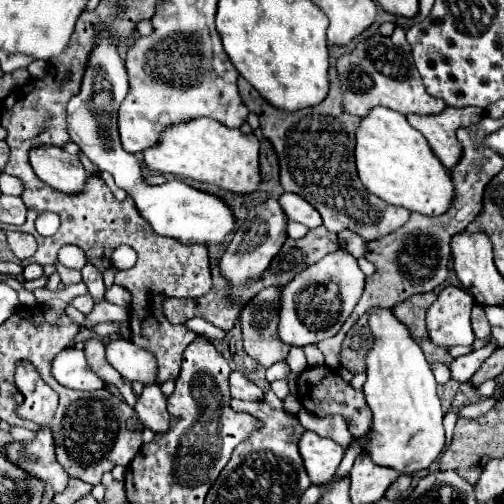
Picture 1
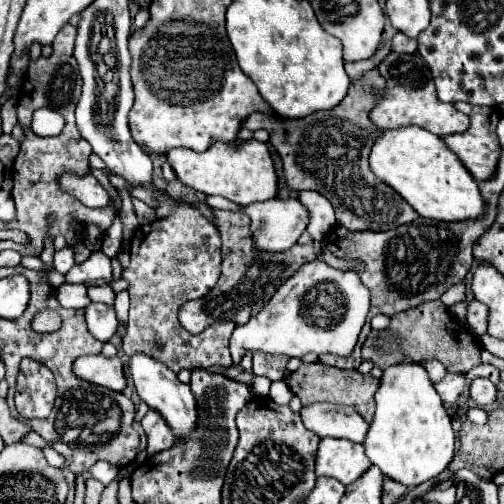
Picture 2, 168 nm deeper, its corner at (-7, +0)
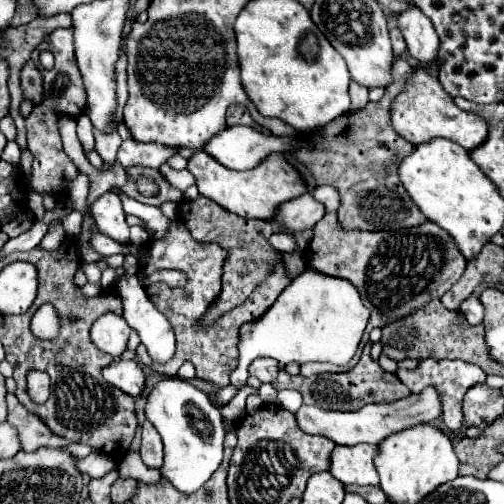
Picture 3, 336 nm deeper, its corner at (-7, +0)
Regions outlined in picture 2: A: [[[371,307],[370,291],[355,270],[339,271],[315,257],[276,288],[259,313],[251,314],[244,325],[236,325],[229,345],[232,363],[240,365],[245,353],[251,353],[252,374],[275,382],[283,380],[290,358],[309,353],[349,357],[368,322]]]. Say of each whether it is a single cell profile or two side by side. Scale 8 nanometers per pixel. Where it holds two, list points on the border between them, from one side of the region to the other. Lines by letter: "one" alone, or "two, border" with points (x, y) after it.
A: two, border (253, 354), (256, 351), (261, 351), (267, 354), (282, 354), (289, 358)

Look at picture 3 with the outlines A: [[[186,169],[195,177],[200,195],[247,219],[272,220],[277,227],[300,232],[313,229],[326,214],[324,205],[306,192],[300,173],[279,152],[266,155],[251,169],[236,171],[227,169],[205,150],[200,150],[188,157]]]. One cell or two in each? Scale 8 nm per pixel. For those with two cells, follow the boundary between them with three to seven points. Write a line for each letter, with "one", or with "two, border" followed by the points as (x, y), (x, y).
A: two, border (305, 192), (282, 202), (274, 210), (272, 219)

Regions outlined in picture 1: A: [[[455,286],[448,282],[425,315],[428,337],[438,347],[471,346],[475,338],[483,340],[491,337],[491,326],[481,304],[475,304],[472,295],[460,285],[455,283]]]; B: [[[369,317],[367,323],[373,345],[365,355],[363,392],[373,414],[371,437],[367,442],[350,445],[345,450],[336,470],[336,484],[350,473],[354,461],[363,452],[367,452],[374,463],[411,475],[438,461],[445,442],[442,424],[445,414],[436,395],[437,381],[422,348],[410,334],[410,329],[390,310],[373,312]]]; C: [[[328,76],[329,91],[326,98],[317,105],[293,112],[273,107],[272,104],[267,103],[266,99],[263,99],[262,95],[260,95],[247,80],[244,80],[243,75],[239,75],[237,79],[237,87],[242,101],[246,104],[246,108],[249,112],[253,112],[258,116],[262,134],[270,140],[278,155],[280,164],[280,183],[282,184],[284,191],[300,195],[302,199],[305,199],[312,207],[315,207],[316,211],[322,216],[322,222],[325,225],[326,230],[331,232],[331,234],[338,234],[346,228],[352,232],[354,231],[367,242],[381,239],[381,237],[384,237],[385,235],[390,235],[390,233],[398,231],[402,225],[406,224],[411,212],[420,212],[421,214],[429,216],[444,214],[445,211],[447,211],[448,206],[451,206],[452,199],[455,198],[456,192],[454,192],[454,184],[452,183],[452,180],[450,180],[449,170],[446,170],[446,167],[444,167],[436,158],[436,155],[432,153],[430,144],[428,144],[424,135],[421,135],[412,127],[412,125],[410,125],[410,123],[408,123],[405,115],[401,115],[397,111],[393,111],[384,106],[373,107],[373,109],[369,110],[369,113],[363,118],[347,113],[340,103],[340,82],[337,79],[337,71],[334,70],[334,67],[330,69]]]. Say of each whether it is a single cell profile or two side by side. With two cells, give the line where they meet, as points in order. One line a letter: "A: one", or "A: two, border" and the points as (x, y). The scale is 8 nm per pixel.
A: two, border (474, 303), (470, 310), (470, 327), (475, 337)
B: one
C: two, border (361, 118), (354, 128), (353, 155), (359, 180), (370, 193), (410, 212)

